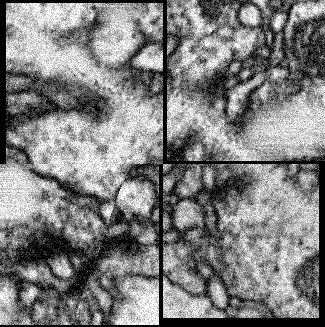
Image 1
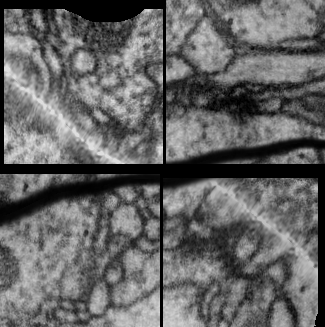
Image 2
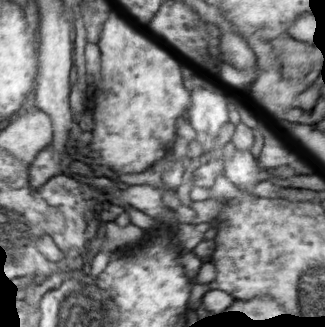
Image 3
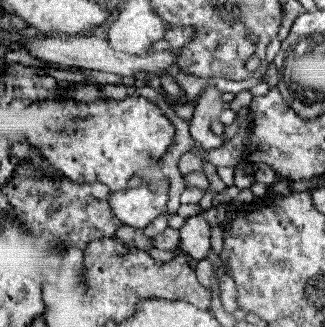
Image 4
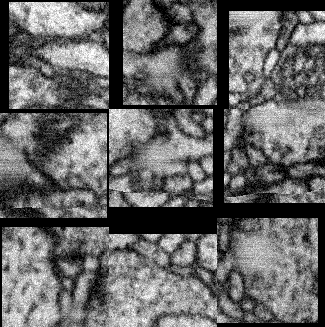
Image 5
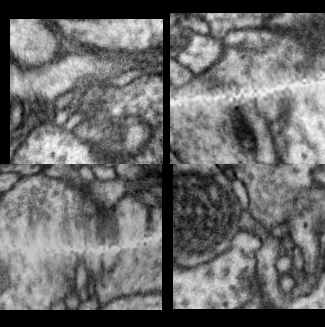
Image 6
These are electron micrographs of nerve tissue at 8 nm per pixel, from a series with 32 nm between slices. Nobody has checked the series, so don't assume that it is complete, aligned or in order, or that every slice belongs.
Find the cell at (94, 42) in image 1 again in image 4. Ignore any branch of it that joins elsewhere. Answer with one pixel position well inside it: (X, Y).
(136, 30)

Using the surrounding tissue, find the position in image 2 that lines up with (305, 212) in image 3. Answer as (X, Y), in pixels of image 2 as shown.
(65, 279)

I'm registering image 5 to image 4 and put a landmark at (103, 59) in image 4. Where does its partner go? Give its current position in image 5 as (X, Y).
(98, 62)

